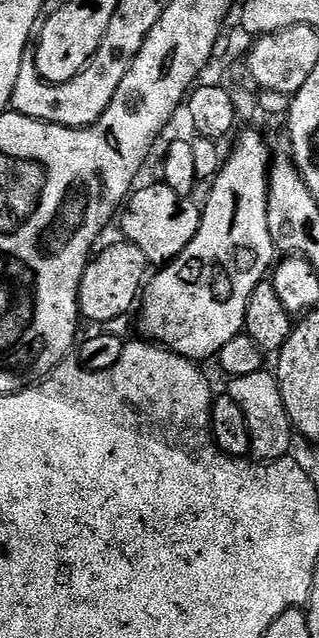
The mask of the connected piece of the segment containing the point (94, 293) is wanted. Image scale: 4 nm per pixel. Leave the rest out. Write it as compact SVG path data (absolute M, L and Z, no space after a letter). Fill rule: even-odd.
M125 242L118 246L110 246L110 250L99 253L82 274L81 317L85 321L93 320L94 323L100 324L96 326L108 326L111 320L126 315L135 304L137 307L146 284L146 277L149 275L148 271L150 272L150 265L146 254L142 254L142 250L138 250L138 246L133 244Z

